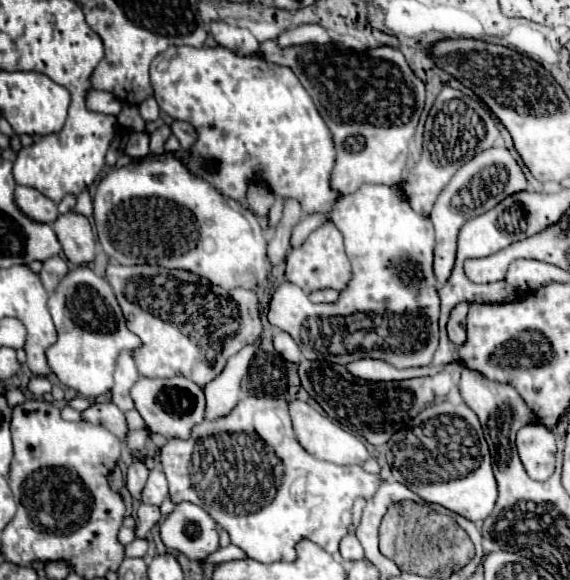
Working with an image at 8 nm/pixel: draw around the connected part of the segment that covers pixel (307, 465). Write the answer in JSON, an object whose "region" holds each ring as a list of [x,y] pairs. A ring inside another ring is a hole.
{"region":[[[244,398],[228,416],[204,420],[194,426],[188,440],[168,438],[160,448],[160,462],[170,484],[170,500],[174,504],[186,500],[208,510],[208,514],[228,530],[232,544],[262,564],[278,560],[292,562],[296,554],[294,548],[302,540],[310,540],[330,554],[338,552],[338,544],[352,522],[352,502],[358,496],[370,498],[382,484],[376,474],[364,472],[362,466],[338,466],[312,458],[298,444],[286,400],[280,398]]]}

